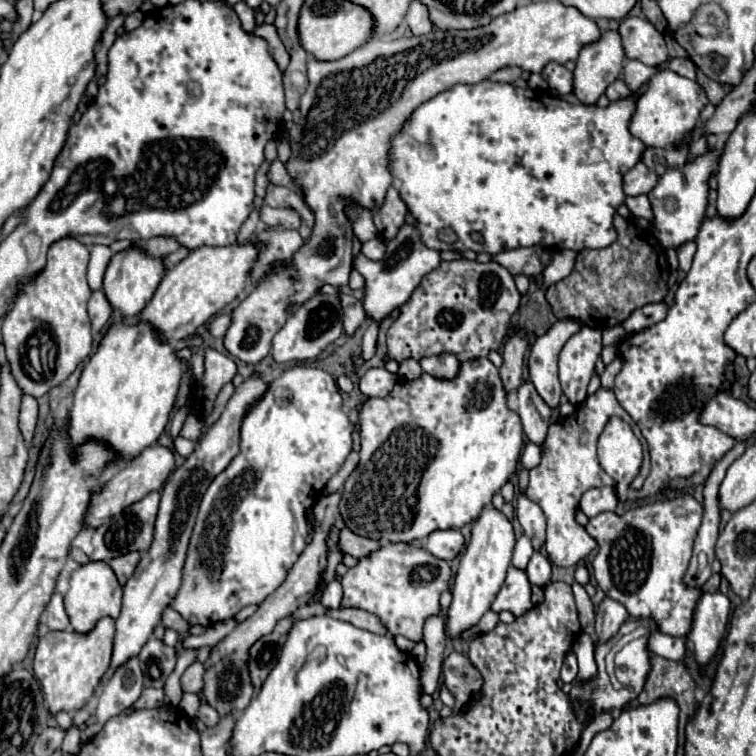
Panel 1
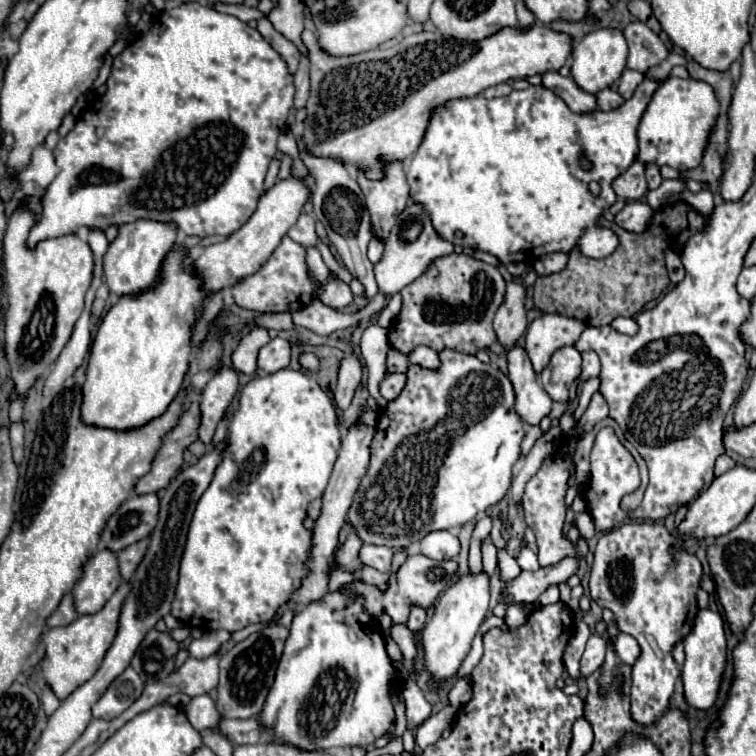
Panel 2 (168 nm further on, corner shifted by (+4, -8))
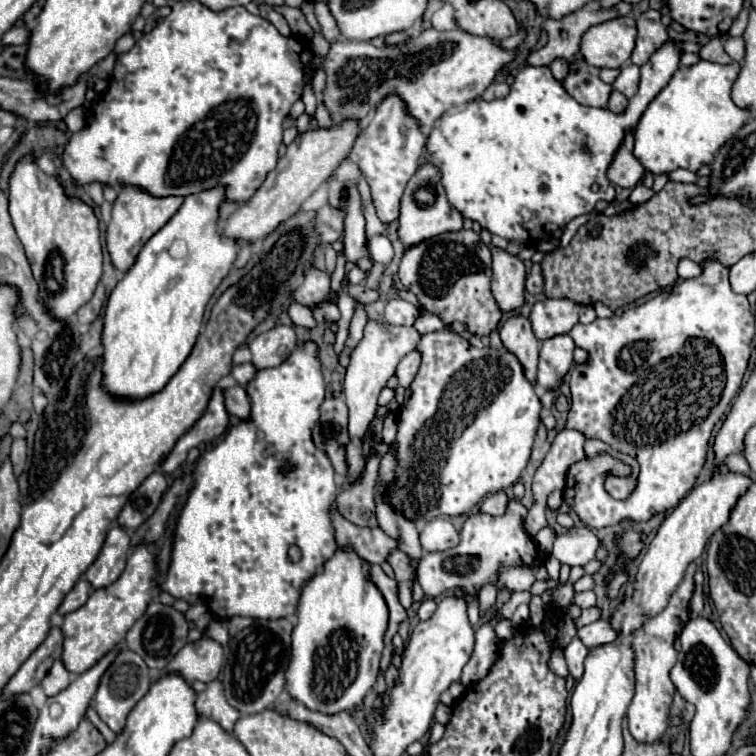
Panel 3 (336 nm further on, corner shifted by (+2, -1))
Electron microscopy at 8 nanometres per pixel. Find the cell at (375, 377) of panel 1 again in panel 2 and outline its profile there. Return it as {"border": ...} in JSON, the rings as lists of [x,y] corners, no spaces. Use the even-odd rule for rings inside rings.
{"border":[[[392,373],[392,375],[386,375],[380,383],[380,395],[388,401],[394,401],[400,391],[404,389],[406,385],[406,375],[404,373]]]}

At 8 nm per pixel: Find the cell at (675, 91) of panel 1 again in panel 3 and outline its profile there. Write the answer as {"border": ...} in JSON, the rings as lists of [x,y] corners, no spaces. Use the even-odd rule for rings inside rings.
{"border":[[[700,60],[694,66],[680,66],[672,80],[662,88],[662,92],[648,104],[648,108],[644,110],[636,130],[634,130],[634,156],[642,162],[642,166],[652,172],[652,174],[662,174],[662,172],[672,172],[676,168],[686,168],[696,172],[700,166],[710,164],[716,150],[728,140],[732,138],[742,122],[746,122],[746,118],[752,116],[750,110],[742,110],[738,108],[732,98],[730,98],[730,88],[732,82],[736,80],[740,72],[740,64],[732,62],[730,66],[722,66],[722,64],[714,64],[714,62],[706,62]]]}

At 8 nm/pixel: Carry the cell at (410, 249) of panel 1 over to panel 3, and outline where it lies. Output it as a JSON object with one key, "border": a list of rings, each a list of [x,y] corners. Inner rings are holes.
{"border":[[[422,164],[414,178],[410,178],[402,202],[400,202],[400,216],[398,216],[398,238],[404,244],[404,248],[412,248],[416,244],[426,242],[428,238],[434,238],[438,234],[446,232],[458,232],[462,230],[462,216],[456,210],[450,210],[450,204],[446,202],[446,194],[440,184],[440,174],[438,168]]]}

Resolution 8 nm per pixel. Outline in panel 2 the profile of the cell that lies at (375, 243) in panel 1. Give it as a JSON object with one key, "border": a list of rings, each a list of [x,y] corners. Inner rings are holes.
{"border":[[[374,237],[374,239],[370,241],[370,245],[368,245],[368,259],[370,259],[372,263],[376,263],[376,261],[380,261],[382,253],[384,253],[384,243]]]}

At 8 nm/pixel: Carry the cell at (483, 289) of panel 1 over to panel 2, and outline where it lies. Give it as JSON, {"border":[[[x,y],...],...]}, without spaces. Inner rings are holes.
{"border":[[[464,253],[438,257],[416,281],[412,281],[412,285],[406,285],[400,291],[402,311],[388,331],[392,347],[406,355],[420,343],[434,351],[452,347],[470,355],[478,349],[488,349],[496,341],[492,319],[498,305],[504,301],[504,285],[506,283],[494,265]]]}

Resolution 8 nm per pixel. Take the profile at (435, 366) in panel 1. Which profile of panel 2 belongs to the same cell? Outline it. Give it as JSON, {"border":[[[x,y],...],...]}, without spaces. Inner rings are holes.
{"border":[[[418,345],[410,353],[410,363],[416,363],[416,365],[428,367],[428,369],[434,369],[434,367],[438,367],[438,355],[436,355],[436,351],[428,349],[426,345]]]}

